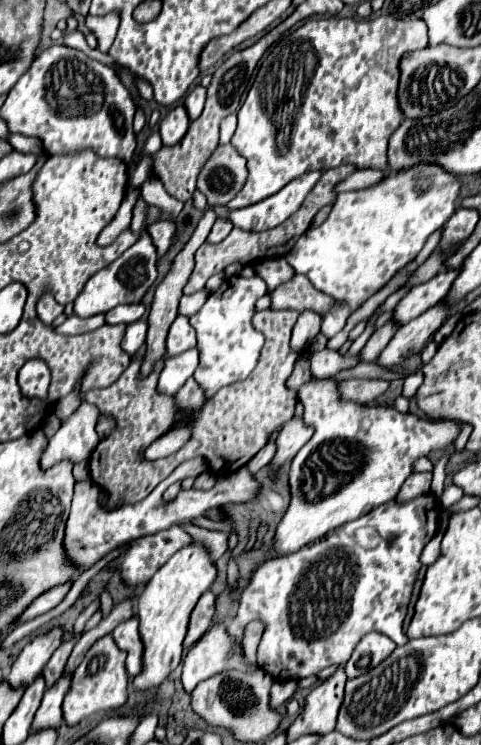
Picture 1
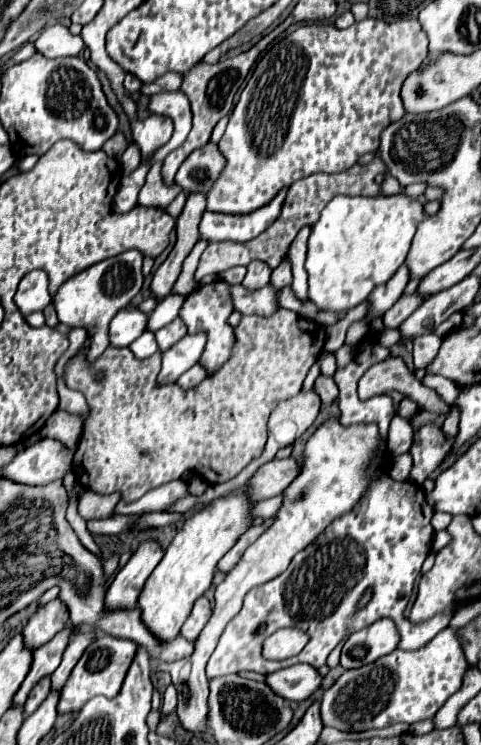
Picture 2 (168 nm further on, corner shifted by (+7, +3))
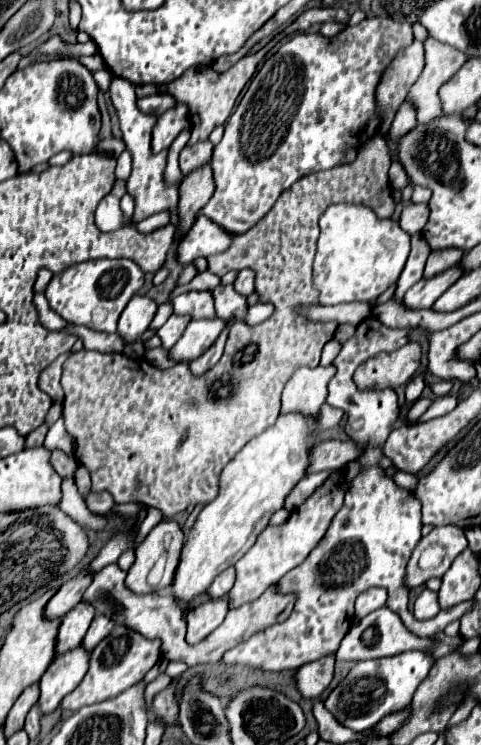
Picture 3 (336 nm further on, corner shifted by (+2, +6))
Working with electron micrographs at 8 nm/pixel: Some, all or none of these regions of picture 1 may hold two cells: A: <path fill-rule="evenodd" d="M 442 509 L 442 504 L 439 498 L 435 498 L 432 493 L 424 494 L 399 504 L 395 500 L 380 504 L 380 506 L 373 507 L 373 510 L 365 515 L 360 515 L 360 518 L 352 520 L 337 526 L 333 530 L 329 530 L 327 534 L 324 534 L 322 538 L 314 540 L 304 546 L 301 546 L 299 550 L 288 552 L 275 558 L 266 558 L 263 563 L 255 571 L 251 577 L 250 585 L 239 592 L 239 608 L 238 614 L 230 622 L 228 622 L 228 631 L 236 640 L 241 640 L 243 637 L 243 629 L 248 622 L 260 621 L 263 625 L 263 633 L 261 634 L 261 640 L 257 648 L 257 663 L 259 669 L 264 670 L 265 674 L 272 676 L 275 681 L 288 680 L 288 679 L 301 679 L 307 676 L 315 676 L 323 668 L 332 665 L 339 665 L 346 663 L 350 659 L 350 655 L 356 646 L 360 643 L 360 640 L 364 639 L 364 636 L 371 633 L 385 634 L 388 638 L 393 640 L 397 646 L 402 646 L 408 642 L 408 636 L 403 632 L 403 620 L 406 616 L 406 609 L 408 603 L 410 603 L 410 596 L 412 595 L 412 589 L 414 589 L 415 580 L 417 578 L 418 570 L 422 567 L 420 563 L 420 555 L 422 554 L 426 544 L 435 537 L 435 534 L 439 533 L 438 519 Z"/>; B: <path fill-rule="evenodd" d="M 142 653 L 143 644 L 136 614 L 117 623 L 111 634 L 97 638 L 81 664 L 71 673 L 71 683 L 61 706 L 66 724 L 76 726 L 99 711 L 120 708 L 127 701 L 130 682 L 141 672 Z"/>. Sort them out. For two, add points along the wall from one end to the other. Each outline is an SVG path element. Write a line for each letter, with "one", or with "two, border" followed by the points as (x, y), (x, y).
A: one
B: two, border (111, 634), (115, 643), (126, 655), (124, 662), (130, 681)

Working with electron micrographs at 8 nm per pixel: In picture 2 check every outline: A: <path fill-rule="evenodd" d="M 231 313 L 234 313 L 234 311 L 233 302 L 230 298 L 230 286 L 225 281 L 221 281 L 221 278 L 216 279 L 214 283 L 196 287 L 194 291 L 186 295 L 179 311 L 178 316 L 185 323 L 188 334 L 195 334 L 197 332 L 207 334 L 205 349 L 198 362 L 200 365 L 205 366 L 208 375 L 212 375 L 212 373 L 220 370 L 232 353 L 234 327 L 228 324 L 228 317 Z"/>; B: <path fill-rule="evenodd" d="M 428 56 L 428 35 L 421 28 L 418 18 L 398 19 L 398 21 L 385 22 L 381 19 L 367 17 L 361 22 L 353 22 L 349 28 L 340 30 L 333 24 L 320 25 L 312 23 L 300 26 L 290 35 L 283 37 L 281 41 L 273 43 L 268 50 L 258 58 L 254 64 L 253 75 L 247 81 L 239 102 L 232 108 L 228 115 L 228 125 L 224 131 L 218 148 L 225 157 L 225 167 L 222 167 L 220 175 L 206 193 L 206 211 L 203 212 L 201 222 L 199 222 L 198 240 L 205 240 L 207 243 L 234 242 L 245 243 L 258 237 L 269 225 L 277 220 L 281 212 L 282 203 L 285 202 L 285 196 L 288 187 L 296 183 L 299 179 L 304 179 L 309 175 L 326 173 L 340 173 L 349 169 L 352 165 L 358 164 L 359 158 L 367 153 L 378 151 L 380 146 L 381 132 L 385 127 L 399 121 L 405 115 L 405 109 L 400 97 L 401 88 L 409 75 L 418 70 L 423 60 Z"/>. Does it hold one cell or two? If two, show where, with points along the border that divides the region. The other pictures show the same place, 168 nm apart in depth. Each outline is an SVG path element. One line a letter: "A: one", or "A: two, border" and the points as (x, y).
A: one
B: two, border (287, 188), (282, 189), (266, 205), (251, 213), (231, 214), (206, 211)

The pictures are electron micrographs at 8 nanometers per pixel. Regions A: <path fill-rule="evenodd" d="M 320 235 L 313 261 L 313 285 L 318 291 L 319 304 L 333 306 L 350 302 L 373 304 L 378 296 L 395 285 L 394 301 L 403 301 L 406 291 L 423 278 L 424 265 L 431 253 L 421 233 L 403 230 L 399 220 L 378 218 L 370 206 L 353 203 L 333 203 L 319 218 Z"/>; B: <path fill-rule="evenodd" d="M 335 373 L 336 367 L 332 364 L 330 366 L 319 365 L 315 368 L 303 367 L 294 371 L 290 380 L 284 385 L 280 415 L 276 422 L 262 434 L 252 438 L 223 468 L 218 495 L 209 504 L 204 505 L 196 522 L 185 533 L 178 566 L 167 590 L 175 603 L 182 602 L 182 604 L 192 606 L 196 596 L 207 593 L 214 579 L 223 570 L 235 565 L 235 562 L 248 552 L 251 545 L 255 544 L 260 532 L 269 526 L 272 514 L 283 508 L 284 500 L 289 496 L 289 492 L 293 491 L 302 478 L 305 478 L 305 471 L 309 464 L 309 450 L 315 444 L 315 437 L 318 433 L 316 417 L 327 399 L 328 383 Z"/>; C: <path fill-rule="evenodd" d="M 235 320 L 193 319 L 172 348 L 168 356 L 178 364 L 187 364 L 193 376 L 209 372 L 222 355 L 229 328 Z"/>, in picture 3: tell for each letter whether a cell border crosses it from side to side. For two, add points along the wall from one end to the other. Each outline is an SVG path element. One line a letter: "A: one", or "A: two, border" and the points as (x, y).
A: two, border (411, 234), (410, 251), (395, 281), (395, 285)
B: two, border (280, 415), (293, 412), (315, 418)
C: two, border (227, 321), (226, 326), (206, 350), (188, 364)

